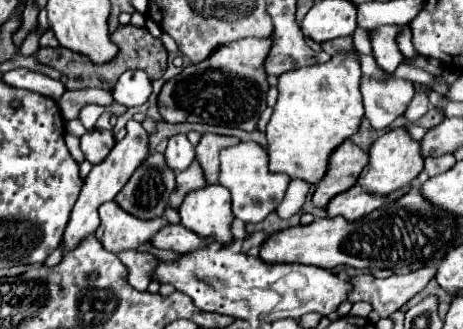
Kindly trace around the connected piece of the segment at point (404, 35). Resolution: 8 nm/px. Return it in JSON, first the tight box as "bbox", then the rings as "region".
{"bbox":[398,24,419,59],"region":[[[402,24],[402,32],[398,34],[398,48],[406,59],[412,59],[419,54],[414,50],[411,42],[412,32],[408,24]]]}

